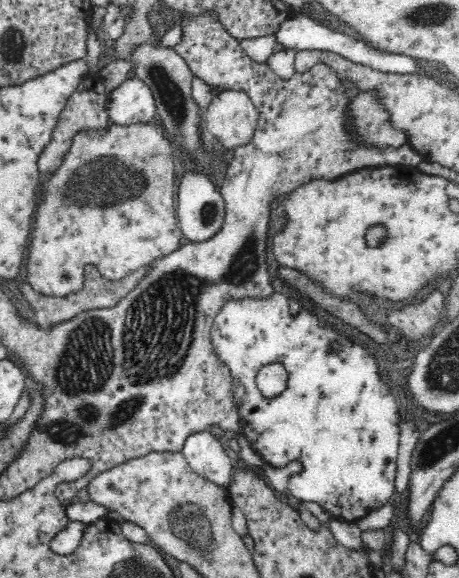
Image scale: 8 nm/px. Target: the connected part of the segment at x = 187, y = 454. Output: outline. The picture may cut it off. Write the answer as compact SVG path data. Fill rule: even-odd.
M207 429L195 430L185 438L181 454L188 466L201 477L226 487L234 467L221 441Z

